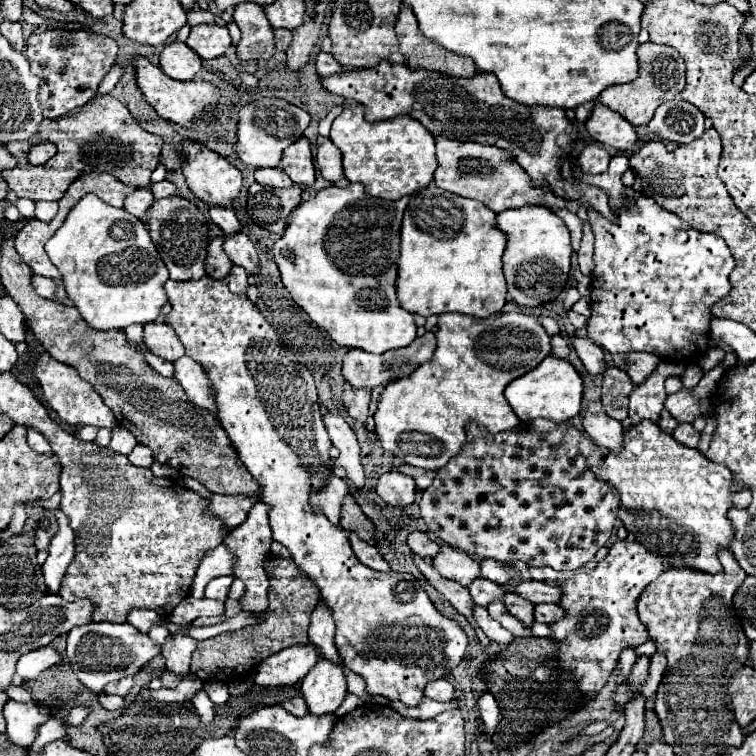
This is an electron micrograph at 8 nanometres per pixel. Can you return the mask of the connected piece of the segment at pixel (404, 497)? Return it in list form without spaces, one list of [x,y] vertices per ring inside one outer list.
[[[391,469],[377,479],[377,493],[385,503],[405,507],[415,501],[417,487],[409,475],[401,475],[397,469]]]

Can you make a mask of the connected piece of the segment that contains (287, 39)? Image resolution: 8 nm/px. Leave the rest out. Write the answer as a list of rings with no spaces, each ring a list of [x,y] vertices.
[[[275,29],[275,47],[279,51],[287,51],[291,45],[291,31],[287,29]]]

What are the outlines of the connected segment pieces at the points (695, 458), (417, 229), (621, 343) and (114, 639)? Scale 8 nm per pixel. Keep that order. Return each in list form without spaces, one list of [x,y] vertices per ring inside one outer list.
[[[643,421],[637,427],[627,429],[623,451],[607,453],[605,463],[597,469],[597,475],[617,489],[621,501],[619,517],[625,529],[635,537],[635,541],[643,543],[647,551],[659,555],[663,563],[671,567],[691,567],[707,575],[723,573],[717,553],[721,549],[729,549],[731,539],[735,539],[729,509],[749,507],[751,503],[751,491],[747,487],[733,489],[733,473],[727,465],[711,463],[699,449],[683,447],[679,441],[673,439],[673,435],[663,433],[657,423]]]
[[[435,185],[409,197],[401,227],[397,297],[409,313],[441,315],[447,311],[489,317],[503,309],[507,287],[501,257],[507,235],[495,227],[495,213],[475,199],[465,199]]]
[[[625,155],[611,157],[609,169],[599,175],[587,175],[575,165],[575,175],[601,187],[609,197],[615,221],[609,221],[593,207],[587,209],[587,221],[595,233],[595,269],[591,273],[591,317],[587,337],[607,349],[615,367],[627,371],[627,355],[633,351],[655,353],[667,361],[687,365],[699,363],[709,349],[711,307],[729,295],[729,275],[735,259],[727,243],[713,235],[695,231],[677,215],[659,207],[633,187],[625,187],[621,175],[627,171]]]
[[[87,623],[85,627],[73,627],[67,635],[67,659],[75,677],[93,693],[101,693],[111,681],[119,681],[127,675],[135,675],[145,667],[161,647],[155,645],[145,633],[137,631],[133,625],[123,623],[119,627],[111,623]]]

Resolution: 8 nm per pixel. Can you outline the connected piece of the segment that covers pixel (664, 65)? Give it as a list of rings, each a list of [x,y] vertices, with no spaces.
[[[647,41],[647,43],[639,45],[637,57],[639,57],[639,77],[633,83],[611,85],[599,95],[599,101],[603,105],[617,111],[633,127],[647,125],[651,121],[651,115],[659,107],[659,103],[675,99],[685,87],[685,61],[679,55],[679,51],[675,51],[673,47],[657,45],[657,43]]]

